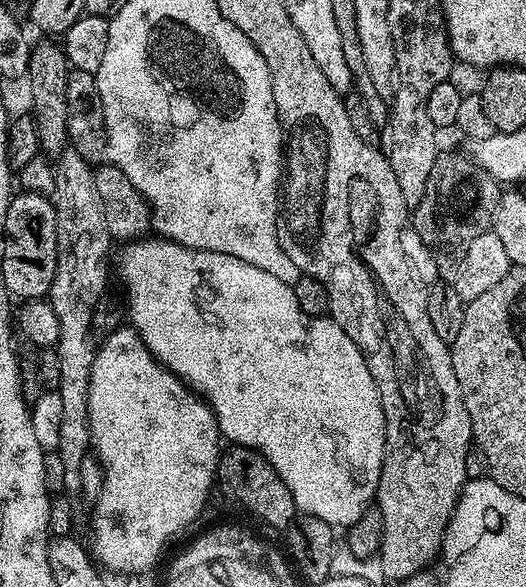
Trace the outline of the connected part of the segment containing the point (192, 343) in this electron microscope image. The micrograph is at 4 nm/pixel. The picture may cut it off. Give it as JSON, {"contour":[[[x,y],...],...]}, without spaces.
{"contour":[[[145,236],[119,247],[120,255],[115,255],[114,270],[120,273],[120,282],[124,285],[126,296],[126,318],[131,329],[144,342],[144,347],[157,358],[163,366],[191,388],[195,394],[207,402],[218,420],[221,435],[229,443],[237,446],[248,446],[258,451],[263,458],[278,472],[282,484],[290,488],[290,496],[294,496],[294,504],[300,514],[318,516],[318,520],[326,520],[334,528],[351,528],[373,505],[378,480],[382,472],[384,445],[386,444],[386,428],[384,427],[384,409],[378,388],[374,384],[374,376],[370,376],[370,368],[364,359],[364,353],[342,332],[337,322],[331,317],[311,318],[302,308],[298,308],[298,296],[294,296],[292,287],[287,286],[278,276],[270,276],[270,272],[262,272],[262,268],[254,268],[254,264],[246,264],[246,260],[238,260],[238,256],[226,256],[222,252],[206,252],[186,248],[163,236]]]}

